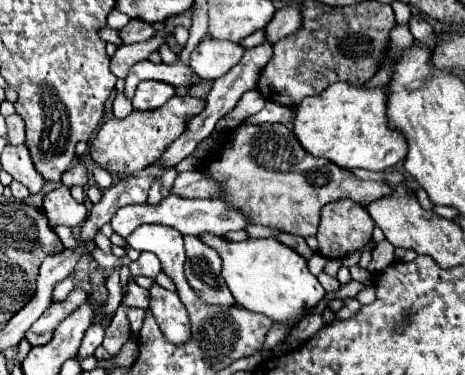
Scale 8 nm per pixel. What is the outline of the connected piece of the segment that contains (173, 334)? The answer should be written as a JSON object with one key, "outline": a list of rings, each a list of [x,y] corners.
{"outline":[[[153,284],[149,294],[151,294],[149,310],[153,312],[163,334],[167,336],[167,340],[173,344],[181,344],[181,342],[189,340],[189,334],[191,334],[189,316],[187,316],[185,306],[181,304],[177,292],[169,292],[169,290],[161,288],[159,284]]]}

